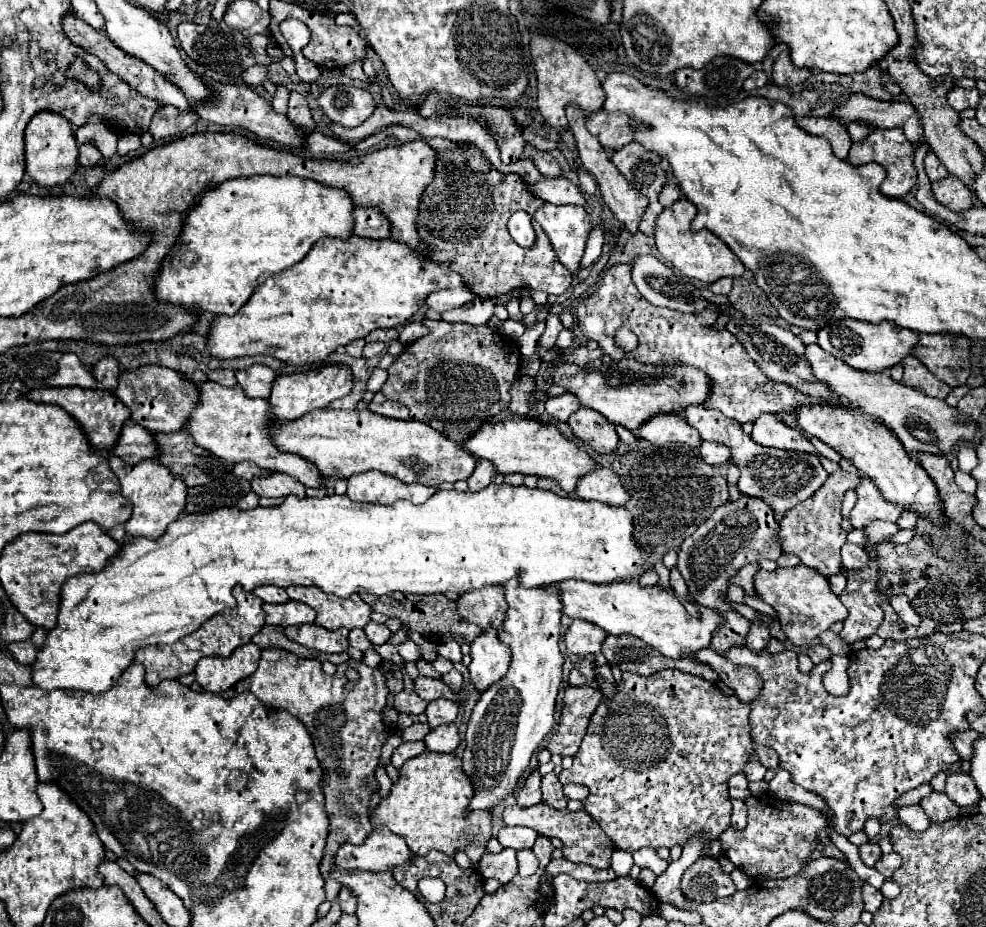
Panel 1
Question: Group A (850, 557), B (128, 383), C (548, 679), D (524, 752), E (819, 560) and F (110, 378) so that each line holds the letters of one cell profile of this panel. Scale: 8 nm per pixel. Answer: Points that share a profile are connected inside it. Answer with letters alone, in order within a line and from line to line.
A
B
C D
E
F

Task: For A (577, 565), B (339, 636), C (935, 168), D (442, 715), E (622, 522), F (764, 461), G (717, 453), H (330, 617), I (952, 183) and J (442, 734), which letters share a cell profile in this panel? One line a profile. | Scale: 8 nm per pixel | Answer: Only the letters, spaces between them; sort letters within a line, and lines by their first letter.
A E
B
C
D
F
G
H
I
J

